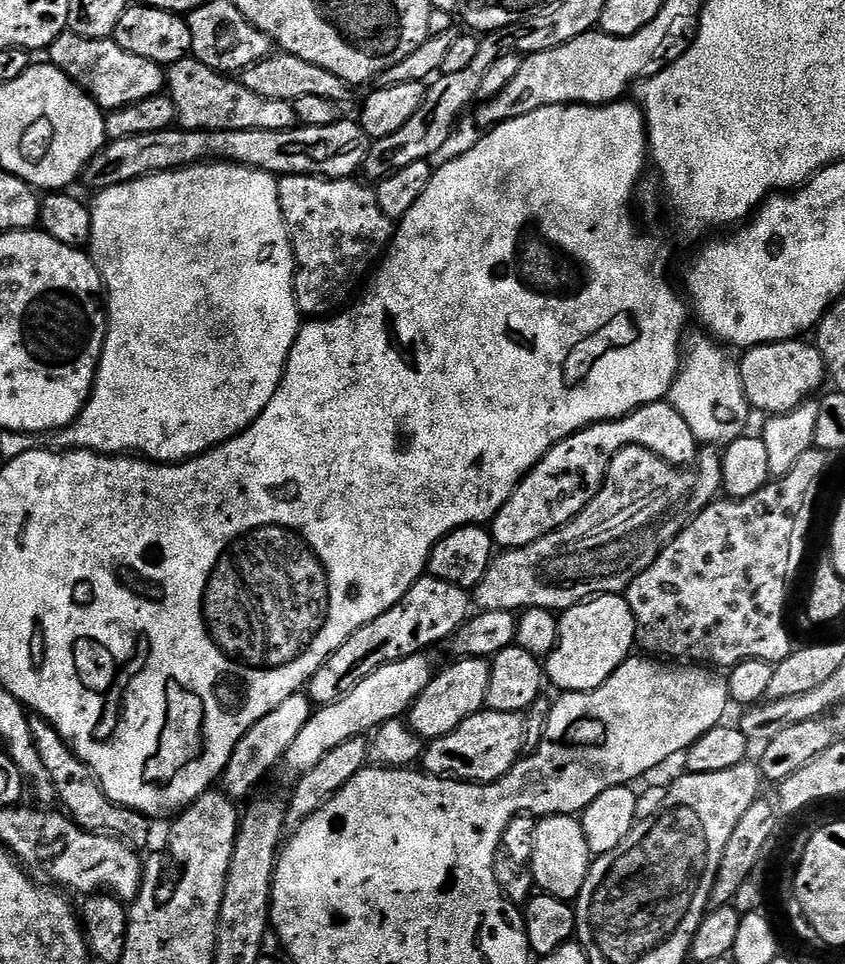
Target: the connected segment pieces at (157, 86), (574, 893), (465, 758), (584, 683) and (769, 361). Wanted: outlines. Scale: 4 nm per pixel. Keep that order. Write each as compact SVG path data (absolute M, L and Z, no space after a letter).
M66 30L51 44L48 55L49 63L62 69L106 112L161 95L166 88L166 72L161 65L122 50L112 38L88 39Z
M575 815L546 816L537 823L530 871L541 893L559 900L575 901L592 869L593 859L583 823Z
M481 710L466 718L458 730L431 741L422 757L423 771L438 778L464 780L467 784L493 784L525 755L524 743L528 737L528 722L518 712Z
M620 594L594 596L573 608L563 609L559 617L560 638L556 648L546 657L546 680L561 693L593 692L601 688L618 670L618 666L633 655L636 639L636 619L627 599Z
M797 338L795 340L779 340L776 344L760 344L756 348L747 349L741 355L744 357L739 357L742 386L746 390L749 404L757 413L764 412L763 414L780 416L784 412L794 410L799 404L805 403L806 398L811 397L808 396L811 392L819 393L825 387L823 384L824 380L826 384L826 365L822 354L815 343L803 344L804 342L803 339Z

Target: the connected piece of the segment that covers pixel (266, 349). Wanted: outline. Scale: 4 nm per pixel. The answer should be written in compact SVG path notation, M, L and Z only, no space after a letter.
M205 162L203 164L193 164L191 168L179 168L177 172L160 172L157 176L144 176L134 182L119 184L113 188L103 189L96 201L91 201L92 210L92 238L90 241L90 255L92 261L96 263L96 269L100 272L100 277L104 279L106 289L106 307L108 310L108 337L104 340L104 349L100 355L100 368L96 371L96 384L92 388L92 394L85 402L84 408L80 411L80 416L68 428L59 433L63 447L68 450L76 449L85 452L102 452L105 454L139 454L143 459L151 460L157 464L178 464L185 460L192 460L195 456L200 456L203 452L224 444L230 438L242 434L253 422L270 406L270 398L278 390L278 386L284 377L284 367L288 361L290 350L296 341L296 335L300 332L302 317L300 307L296 304L296 254L292 250L292 239L288 236L288 227L284 225L284 215L280 205L280 195L278 194L279 179L271 172L263 172L257 168L248 168L244 164L230 164L227 162Z

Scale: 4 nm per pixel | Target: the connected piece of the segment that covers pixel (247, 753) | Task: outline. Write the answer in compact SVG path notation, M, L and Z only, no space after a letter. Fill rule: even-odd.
M299 691L290 698L286 698L286 702L282 702L282 706L278 706L270 714L266 714L266 718L254 722L254 726L250 726L250 730L238 742L238 746L234 746L234 754L230 754L230 762L224 768L222 777L223 791L237 802L247 801L253 795L251 792L275 768L281 767L286 750L290 750L290 745L294 743L294 738L298 738L302 726L306 726L306 722L310 722L313 711L314 705L311 699L303 691Z

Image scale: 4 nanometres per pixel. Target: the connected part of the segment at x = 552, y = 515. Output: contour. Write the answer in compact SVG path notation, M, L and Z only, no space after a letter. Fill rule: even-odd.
M671 402L647 404L628 416L620 417L619 420L606 420L603 424L592 424L589 428L584 428L581 432L576 432L573 436L568 436L562 442L555 444L538 461L535 468L521 480L510 499L496 511L490 521L493 541L504 550L530 546L530 542L541 540L546 534L556 531L557 528L563 528L565 524L576 519L576 515L583 512L589 502L600 493L612 459L619 454L620 449L627 448L630 444L650 446L653 454L677 466L695 465L702 451L702 445L699 440L696 440L694 430L690 430L686 418L678 414L678 410Z

